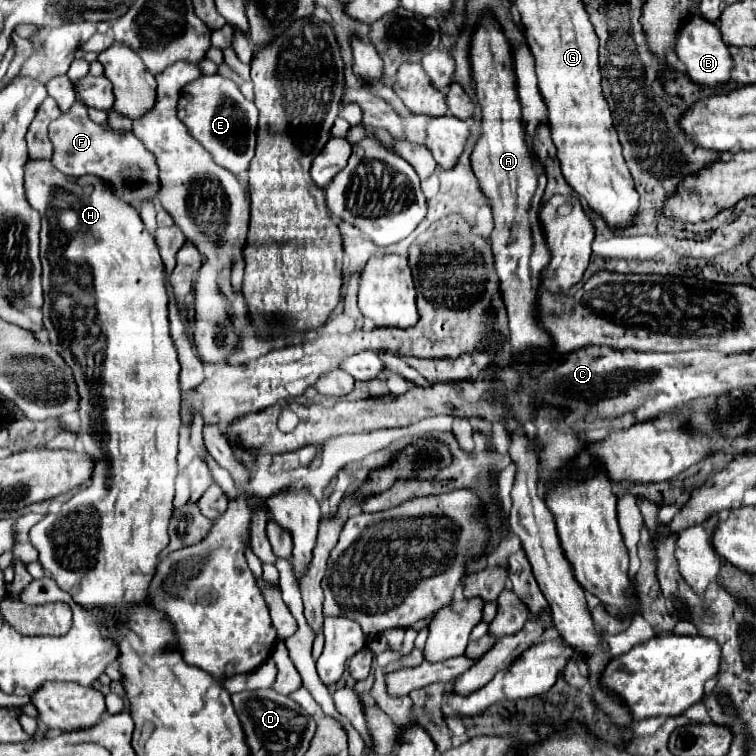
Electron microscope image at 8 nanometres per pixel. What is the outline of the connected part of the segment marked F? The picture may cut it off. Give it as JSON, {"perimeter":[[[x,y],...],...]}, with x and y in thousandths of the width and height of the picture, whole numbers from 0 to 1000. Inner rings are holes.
{"perimeter":[[[103,135],[93,143],[90,151],[82,151],[66,164],[66,185],[71,190],[69,214],[79,228],[90,233],[132,233],[148,241],[153,257],[175,272],[183,272],[188,262],[204,262],[209,254],[209,222],[204,206],[190,196],[190,190],[177,183],[175,175],[159,177],[146,167],[124,164],[114,151],[114,140]]]}

